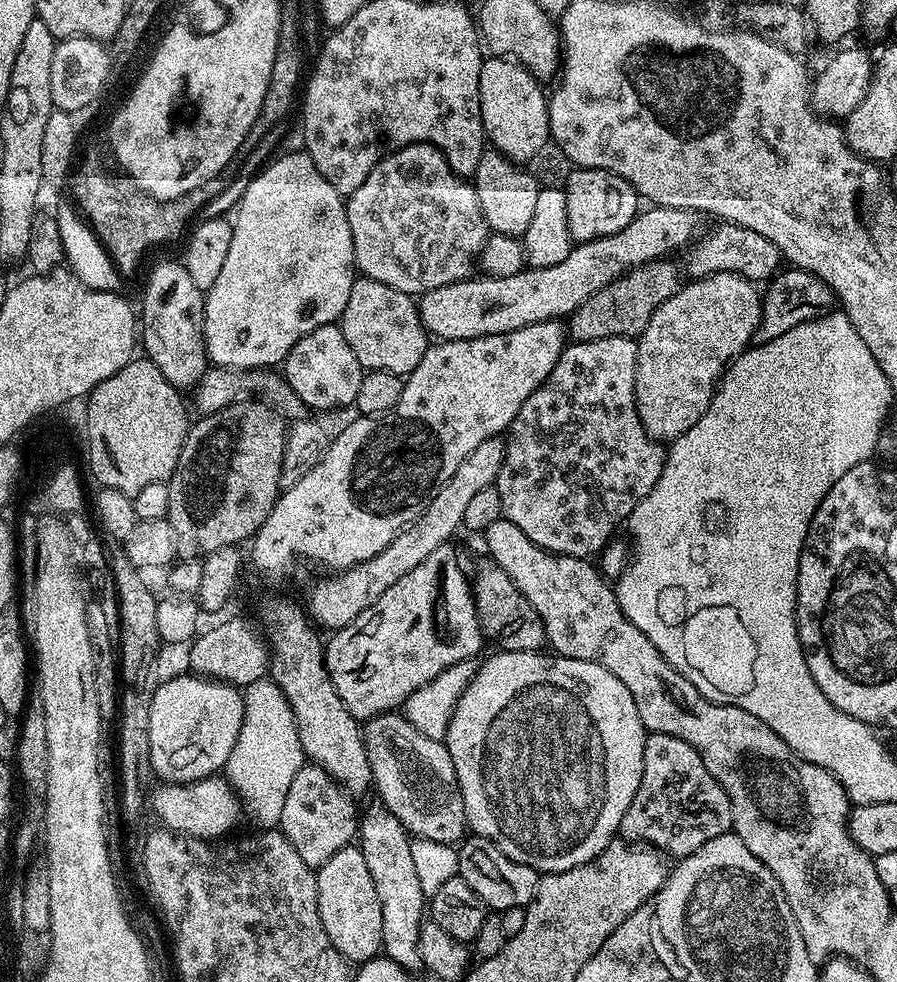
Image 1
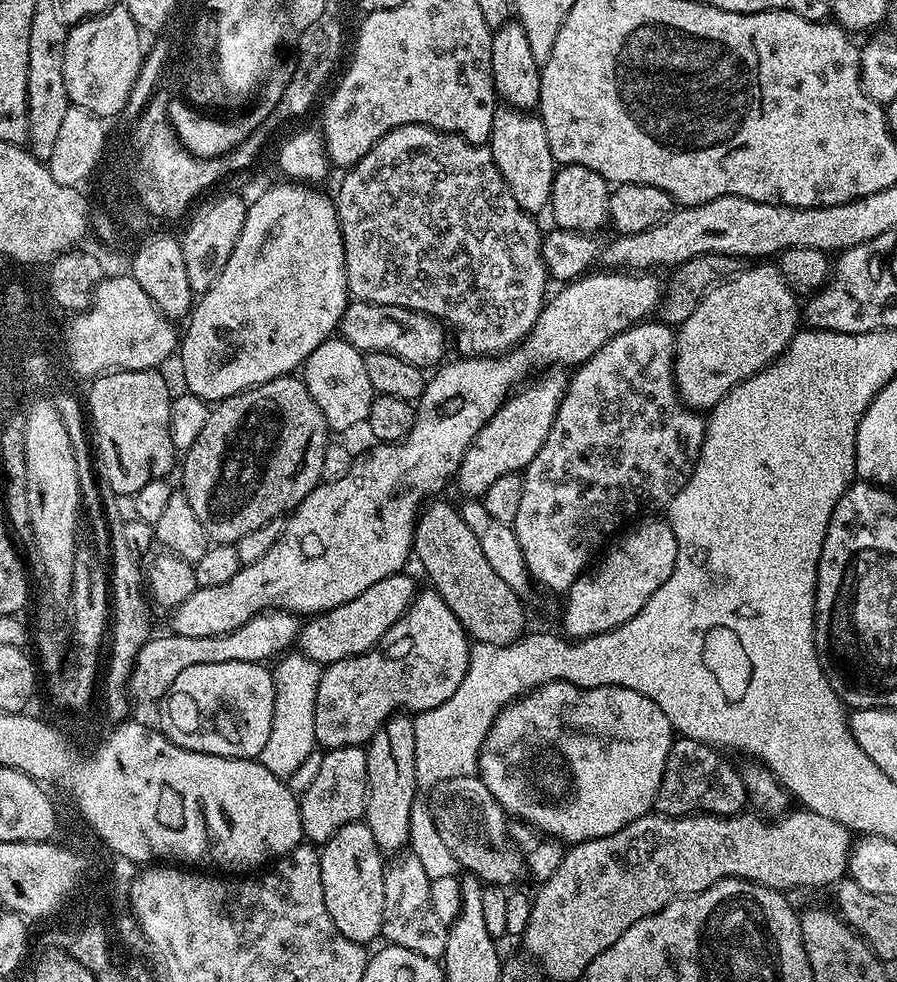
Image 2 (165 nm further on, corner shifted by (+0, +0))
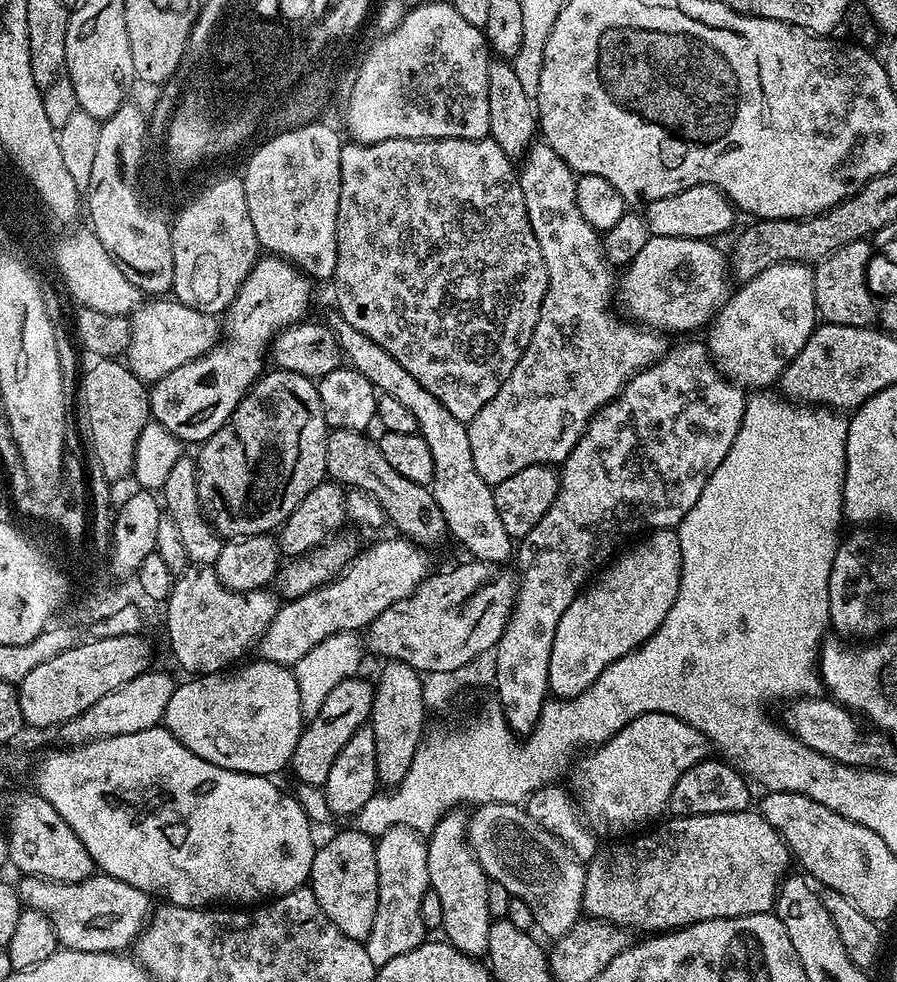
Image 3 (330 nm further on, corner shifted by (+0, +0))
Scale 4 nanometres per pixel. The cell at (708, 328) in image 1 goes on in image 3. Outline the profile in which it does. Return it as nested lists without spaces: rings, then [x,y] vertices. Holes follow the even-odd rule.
[[[779,264],[762,270],[753,280],[745,280],[740,289],[733,291],[707,329],[706,347],[713,364],[722,375],[748,390],[764,390],[775,385],[786,366],[806,346],[806,338],[816,329],[816,278],[813,269],[806,264]]]

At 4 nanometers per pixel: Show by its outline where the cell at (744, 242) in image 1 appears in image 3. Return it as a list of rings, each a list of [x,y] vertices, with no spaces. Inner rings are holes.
[[[867,239],[855,240],[815,265],[816,310],[823,323],[859,328],[877,323],[878,304],[867,286],[867,264],[873,255],[873,245]]]

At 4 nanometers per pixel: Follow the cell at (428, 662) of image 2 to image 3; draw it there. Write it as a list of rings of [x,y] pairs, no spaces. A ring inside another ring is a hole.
[[[353,678],[338,682],[338,686],[334,686],[334,690],[326,694],[326,702],[322,702],[322,710],[318,710],[318,714],[314,714],[314,718],[305,723],[290,765],[290,772],[293,772],[302,783],[324,785],[326,778],[330,778],[330,766],[334,766],[334,758],[338,758],[338,750],[342,750],[342,746],[350,742],[350,738],[359,728],[369,723],[374,688],[371,683],[367,684],[360,679]]]

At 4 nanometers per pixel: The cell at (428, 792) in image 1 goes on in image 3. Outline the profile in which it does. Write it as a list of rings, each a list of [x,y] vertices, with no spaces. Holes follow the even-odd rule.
[[[482,804],[469,815],[468,845],[478,858],[489,881],[502,883],[511,899],[526,902],[536,919],[535,927],[541,928],[548,938],[565,936],[579,924],[584,912],[584,869],[580,861],[558,837],[541,826],[539,820],[528,815],[519,804]]]

